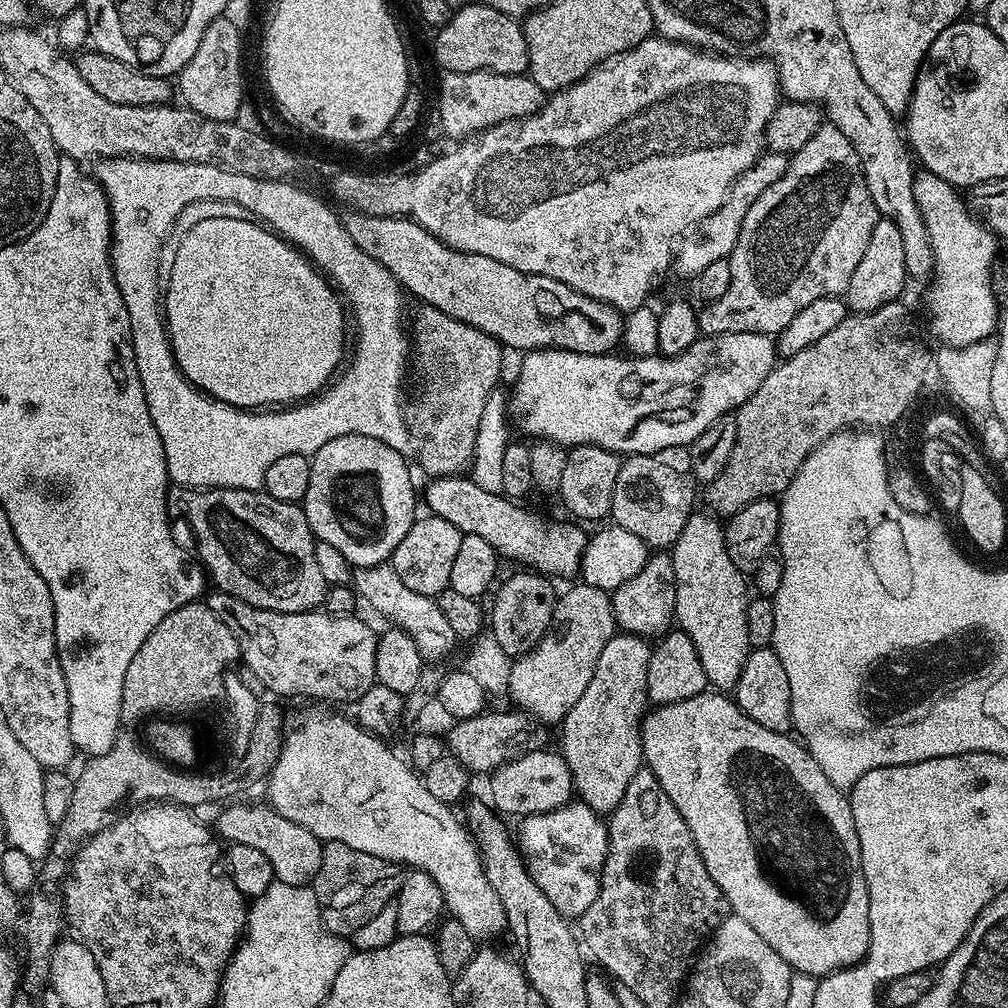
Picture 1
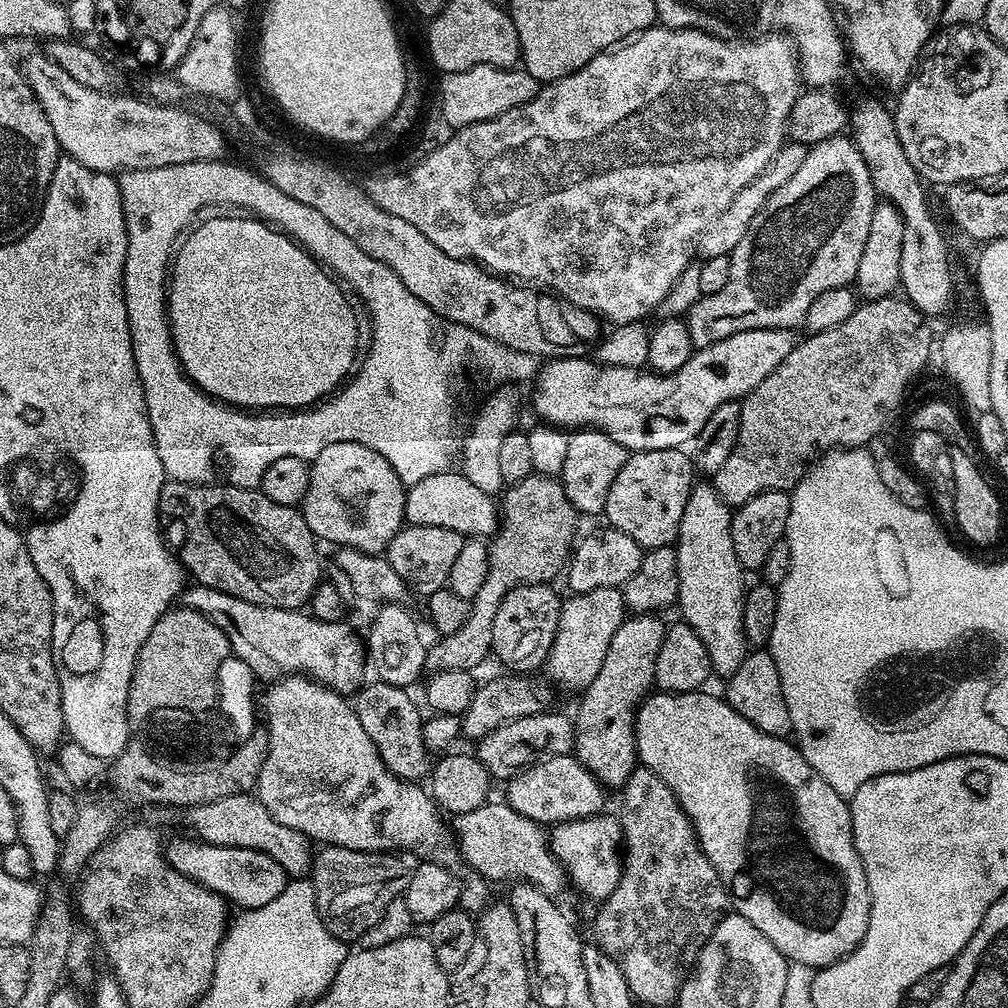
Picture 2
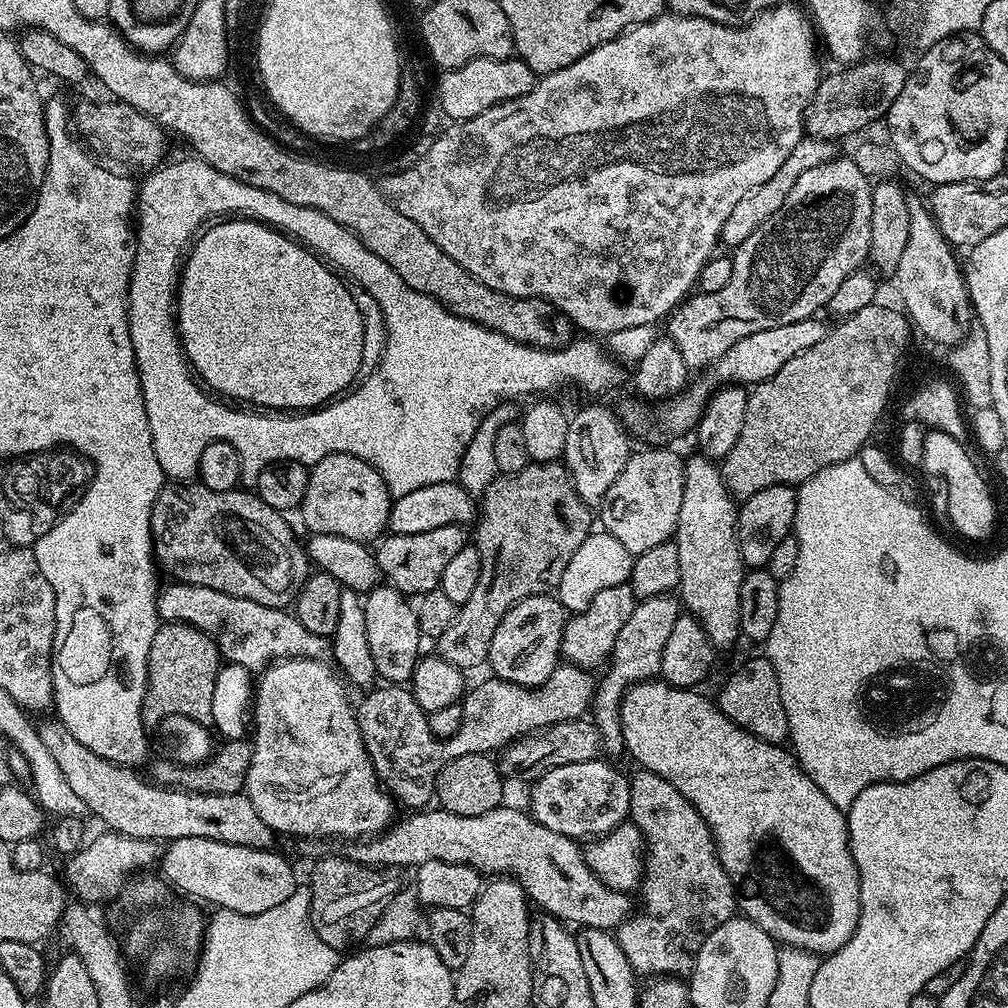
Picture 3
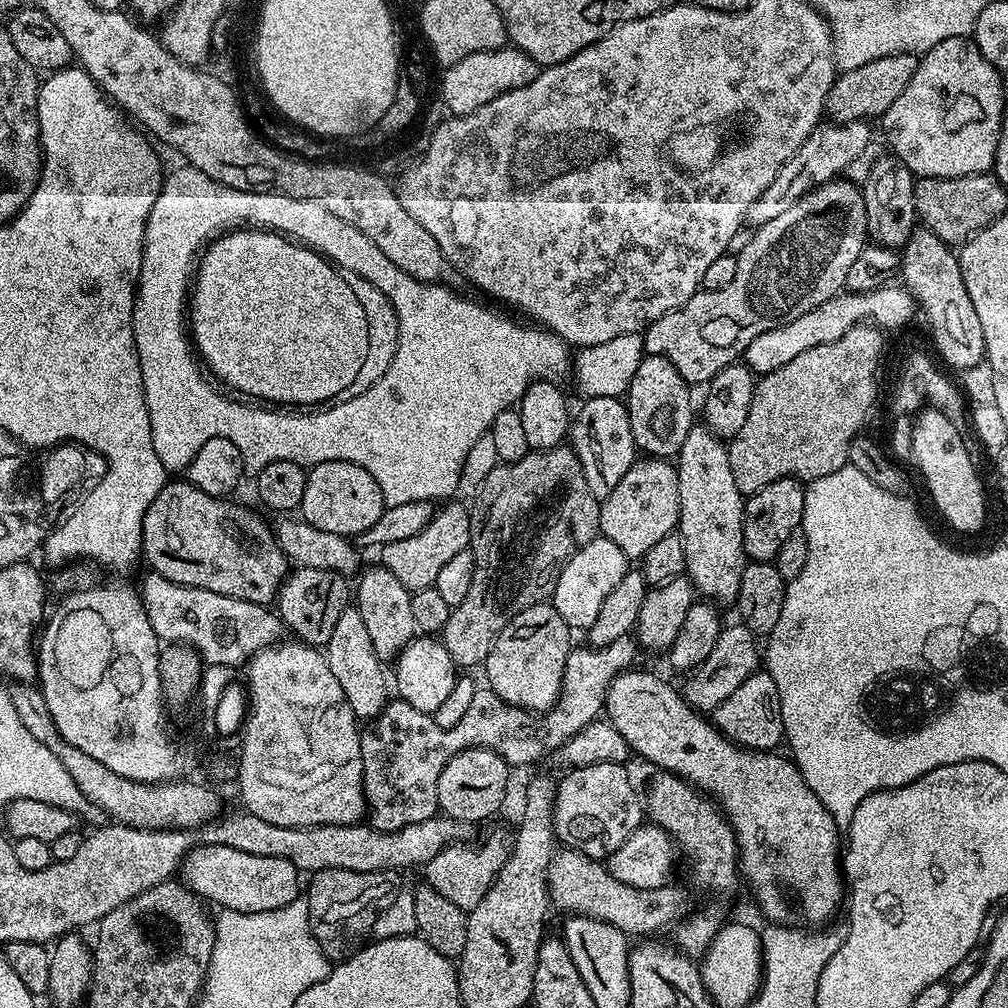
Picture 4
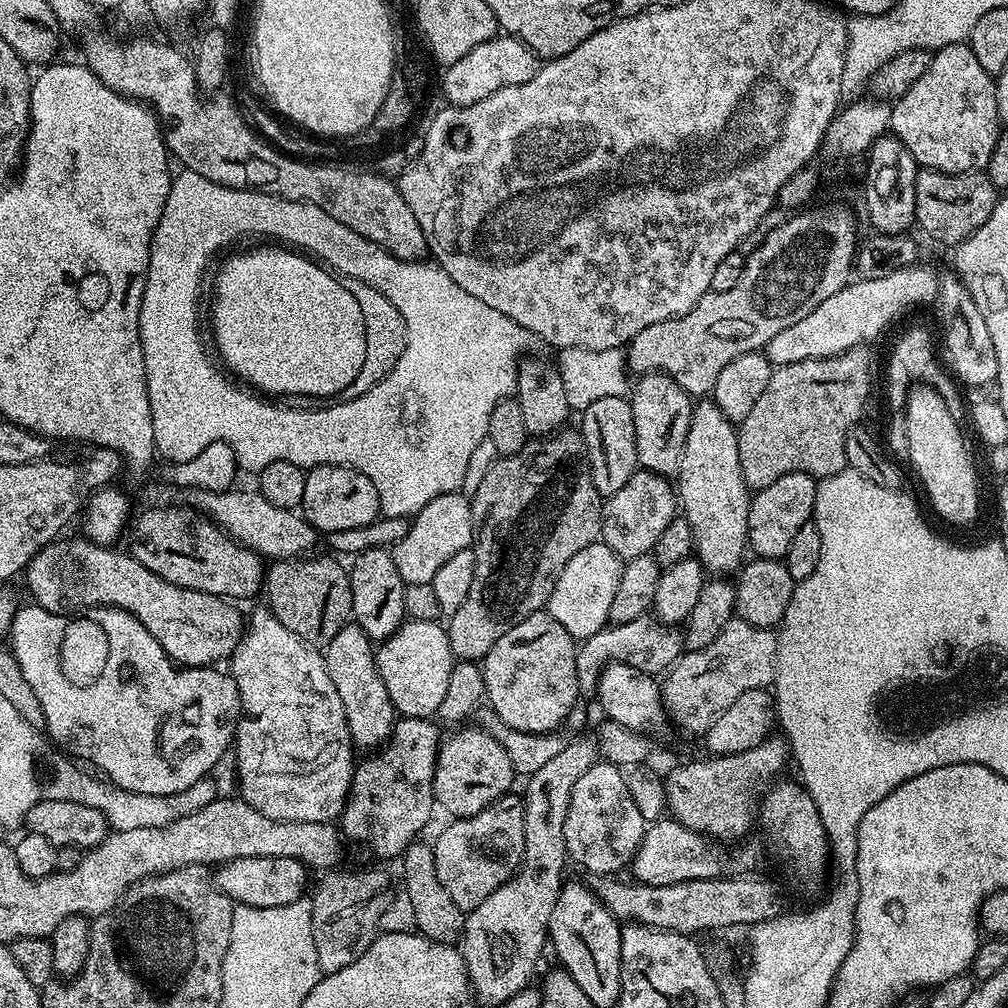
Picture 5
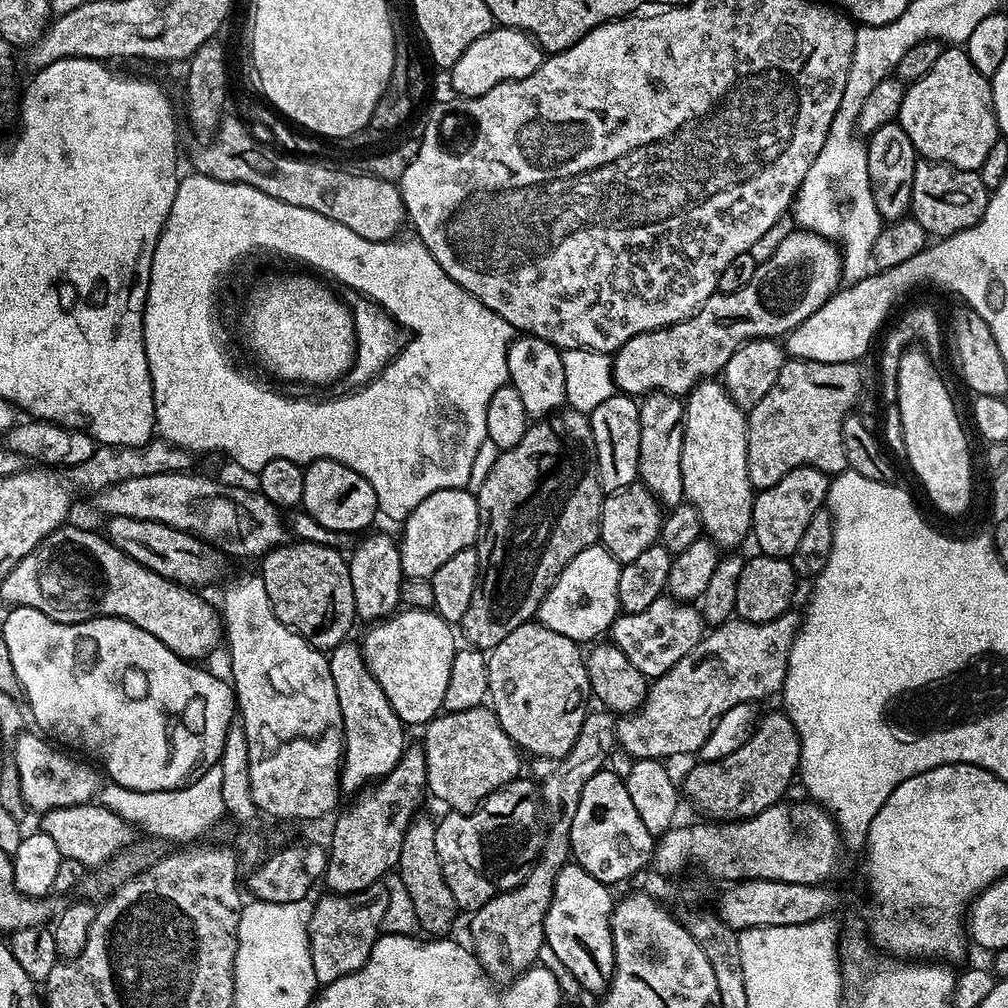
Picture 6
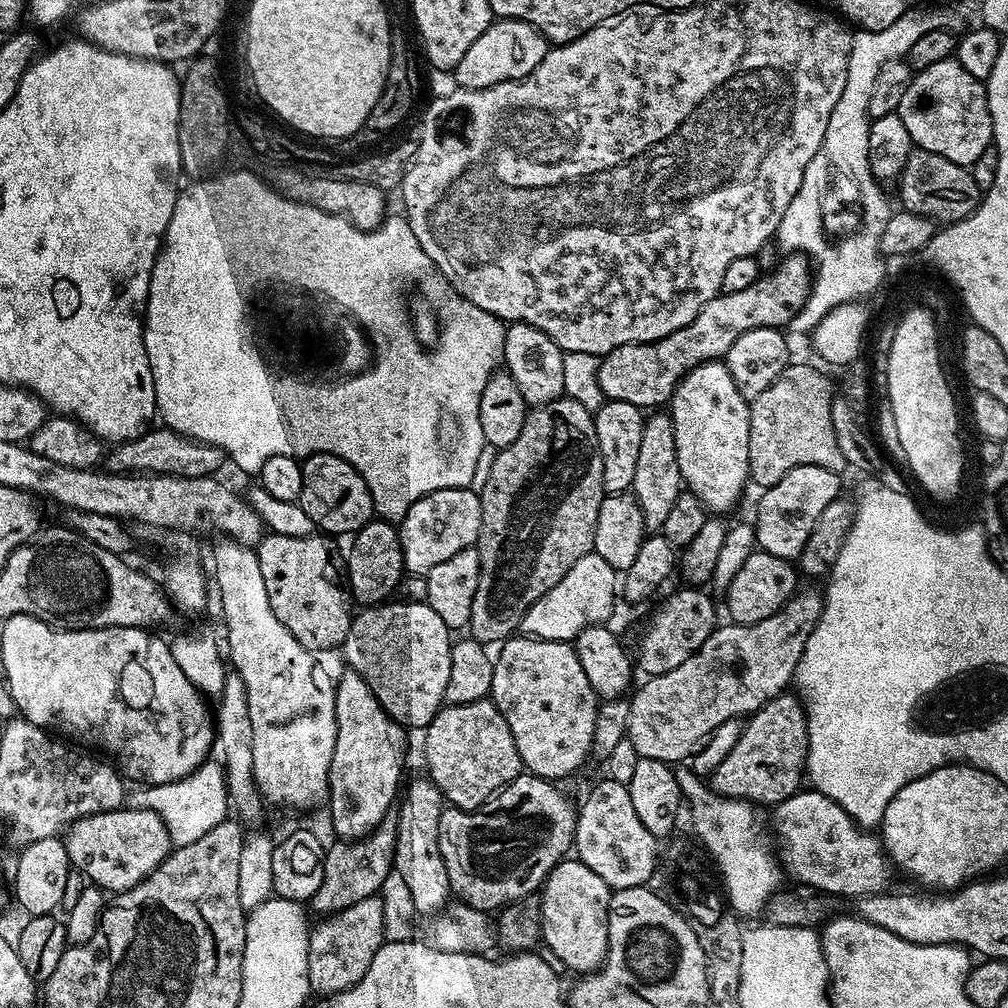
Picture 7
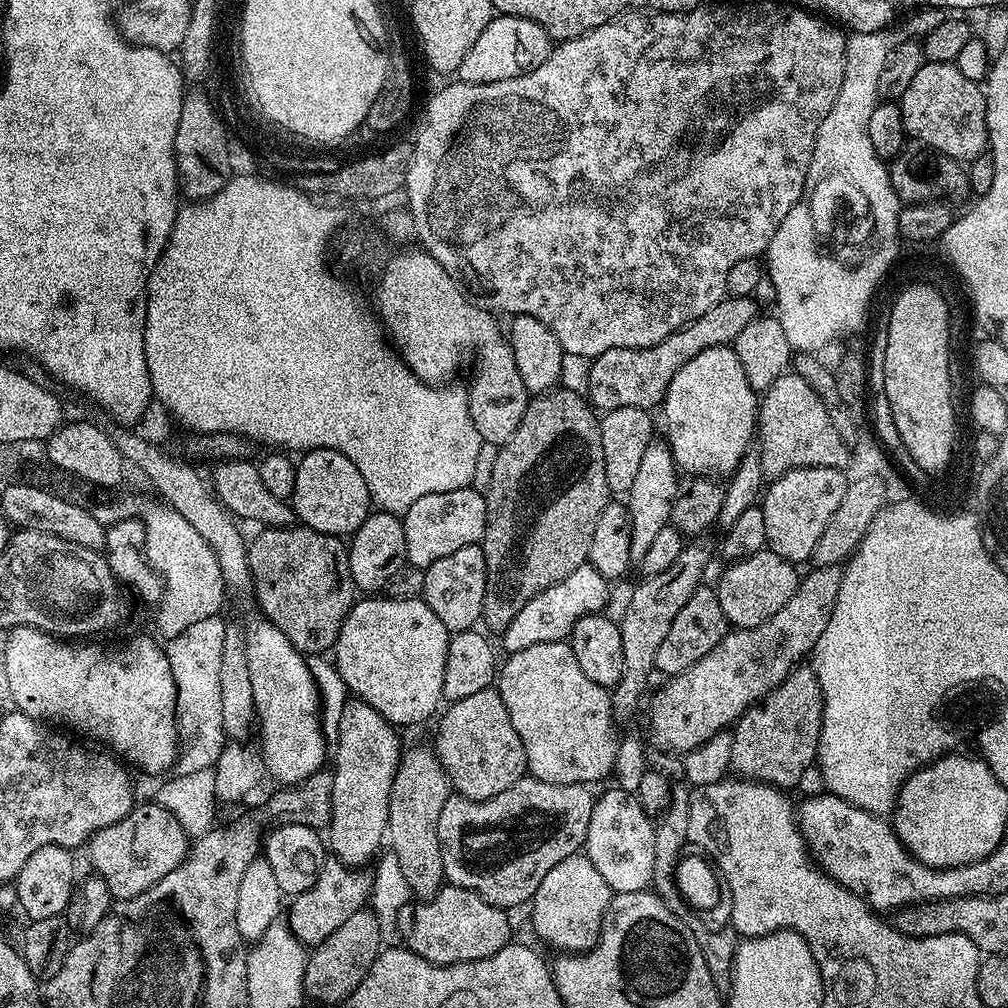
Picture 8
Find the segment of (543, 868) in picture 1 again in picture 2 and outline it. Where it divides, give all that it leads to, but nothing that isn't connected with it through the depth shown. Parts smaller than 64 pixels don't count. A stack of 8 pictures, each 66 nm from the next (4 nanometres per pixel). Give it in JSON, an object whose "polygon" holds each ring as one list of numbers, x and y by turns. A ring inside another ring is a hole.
{"polygon":[[601,814,587,816,581,820,568,820,565,824,555,825,550,832,552,852,564,867,564,875,584,896,589,896,595,902,602,902,610,894,614,894,614,886,618,886,620,865,622,863,622,833,620,822,615,815]]}

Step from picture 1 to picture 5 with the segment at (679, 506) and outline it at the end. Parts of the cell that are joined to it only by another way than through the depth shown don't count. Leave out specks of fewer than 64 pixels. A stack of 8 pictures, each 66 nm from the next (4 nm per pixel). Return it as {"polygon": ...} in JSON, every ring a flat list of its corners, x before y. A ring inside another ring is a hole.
{"polygon":[[637,470,630,482,626,482,622,490,618,490,618,494,603,501,600,513,600,540,606,546,610,546,610,550,614,550,614,554,619,556,621,561,627,562,639,556,649,555,655,549,658,538,662,538,662,530,666,530,666,526,670,526,670,522,677,519,677,516,678,492,673,481,653,472]]}

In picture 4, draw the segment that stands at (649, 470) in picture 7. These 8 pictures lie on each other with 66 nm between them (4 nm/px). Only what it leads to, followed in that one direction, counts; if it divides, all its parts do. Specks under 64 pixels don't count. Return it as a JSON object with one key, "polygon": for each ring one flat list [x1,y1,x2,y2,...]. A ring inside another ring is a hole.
{"polygon":[[645,355,626,393,630,430,637,449,648,458,676,458,694,423,690,386,665,356]]}

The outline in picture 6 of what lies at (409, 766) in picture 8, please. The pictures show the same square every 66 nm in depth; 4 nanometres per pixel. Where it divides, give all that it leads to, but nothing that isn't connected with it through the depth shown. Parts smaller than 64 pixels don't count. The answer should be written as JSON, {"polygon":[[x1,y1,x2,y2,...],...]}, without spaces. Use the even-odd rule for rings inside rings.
{"polygon":[[417,818,412,821,402,838,402,854,398,865,398,875,414,901,414,911,418,914,418,922,425,933,440,938,452,928,458,909,454,902,454,894,450,894,450,886,446,886,446,878,442,874,442,862,438,862,438,850,434,846,434,834,437,821]]}

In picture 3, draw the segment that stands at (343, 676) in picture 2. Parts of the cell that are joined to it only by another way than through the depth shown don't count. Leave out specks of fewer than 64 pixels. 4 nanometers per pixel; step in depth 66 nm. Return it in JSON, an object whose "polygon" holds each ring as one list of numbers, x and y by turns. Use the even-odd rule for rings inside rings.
{"polygon":[[172,582,169,585,169,588,168,585,161,587,156,598,156,609,161,621,180,621,205,632,216,645,219,645,219,653,225,661,251,670,263,670,277,660,320,658,324,656,323,652,326,652,325,637,310,634,310,630,306,630,306,626,302,626,302,622,298,622,291,611,258,606,258,602,250,602,246,598,234,598,230,594,222,594,218,590,210,590,210,586,183,582]]}

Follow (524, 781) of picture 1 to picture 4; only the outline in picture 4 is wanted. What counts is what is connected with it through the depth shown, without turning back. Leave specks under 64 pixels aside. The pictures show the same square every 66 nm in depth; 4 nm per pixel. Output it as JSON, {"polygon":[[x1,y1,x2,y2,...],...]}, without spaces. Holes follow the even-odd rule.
{"polygon":[[591,764,565,771,564,777,559,777,556,797,552,799,552,828,561,845,603,861,612,856,618,850,618,846,622,846,622,842,626,842,626,838,634,834,636,828,641,827,642,800,638,792,636,796,636,788,628,777,628,770,622,764]]}

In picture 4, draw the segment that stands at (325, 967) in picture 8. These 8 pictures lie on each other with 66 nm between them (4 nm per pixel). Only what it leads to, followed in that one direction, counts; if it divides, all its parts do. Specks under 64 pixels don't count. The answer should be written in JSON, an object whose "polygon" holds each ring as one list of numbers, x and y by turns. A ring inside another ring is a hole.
{"polygon":[[322,870,311,873,306,884,310,930,329,961,346,960,359,952,372,936,372,927,382,910,396,897,398,884,386,872]]}

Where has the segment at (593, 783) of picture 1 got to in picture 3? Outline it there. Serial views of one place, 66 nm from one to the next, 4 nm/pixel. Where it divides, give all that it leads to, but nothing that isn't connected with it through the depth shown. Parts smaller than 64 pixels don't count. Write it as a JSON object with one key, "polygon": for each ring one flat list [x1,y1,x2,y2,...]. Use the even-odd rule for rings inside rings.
{"polygon":[[665,594,651,596,637,603,635,610,626,618,626,626,618,630,618,638,612,647,612,655,607,661,608,673,599,677,596,694,592,698,591,707,596,708,594,723,600,735,600,746,605,753,625,751,620,725,620,703,625,692,635,684,660,676,662,666,662,649,670,638,670,629,682,614,682,605,675,595]]}

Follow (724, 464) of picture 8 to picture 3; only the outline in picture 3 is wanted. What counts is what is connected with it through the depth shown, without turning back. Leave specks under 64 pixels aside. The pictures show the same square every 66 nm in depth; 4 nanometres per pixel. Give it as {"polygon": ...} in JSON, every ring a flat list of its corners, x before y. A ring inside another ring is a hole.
{"polygon":[[693,454,687,457,684,460,682,510,678,510,674,537,674,543,678,546,680,571,678,599,700,621,716,650,730,647,742,636,740,587,744,581,746,565,740,559,736,541,737,511,737,501,725,486,719,467,707,456]]}

